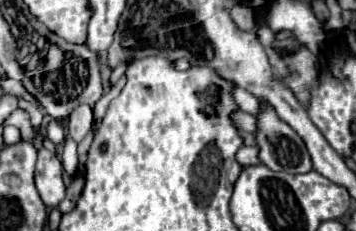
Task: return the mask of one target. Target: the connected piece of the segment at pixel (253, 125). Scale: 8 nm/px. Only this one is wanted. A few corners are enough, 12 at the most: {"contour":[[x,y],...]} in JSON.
{"contour":[[243,110],[233,114],[239,130],[257,132],[257,118]]}

